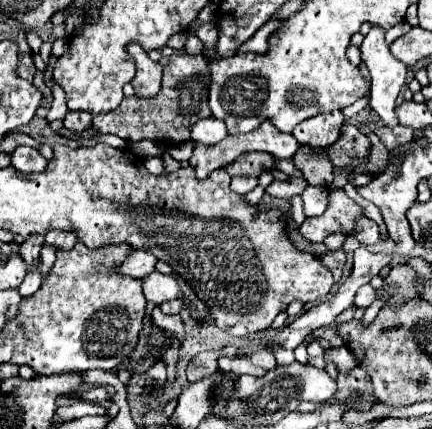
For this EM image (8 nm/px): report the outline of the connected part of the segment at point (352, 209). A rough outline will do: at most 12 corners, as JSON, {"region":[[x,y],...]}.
{"region":[[330,191],[326,213],[306,219],[300,233],[322,243],[336,231],[352,233],[362,209]]}

